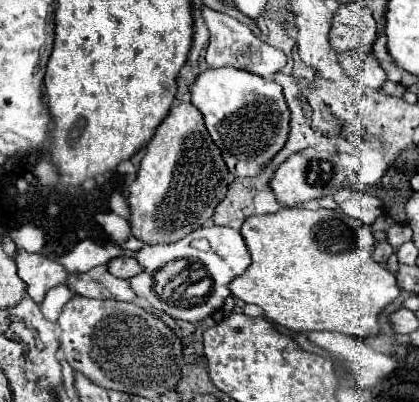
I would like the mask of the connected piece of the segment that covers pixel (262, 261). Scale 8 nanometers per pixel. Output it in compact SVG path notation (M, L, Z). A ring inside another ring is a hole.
M281 208L275 214L249 216L249 220L245 220L241 226L241 234L247 242L253 264L245 274L237 276L229 284L229 290L235 298L261 306L265 318L293 332L339 332L361 340L379 334L377 316L399 296L401 290L397 286L397 278L383 264L373 260L373 232L359 220L343 214L341 210Z

